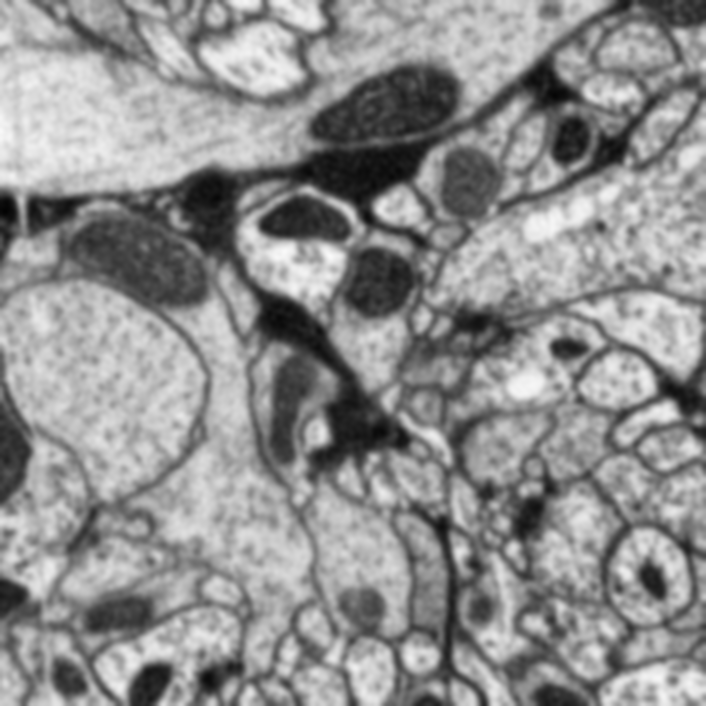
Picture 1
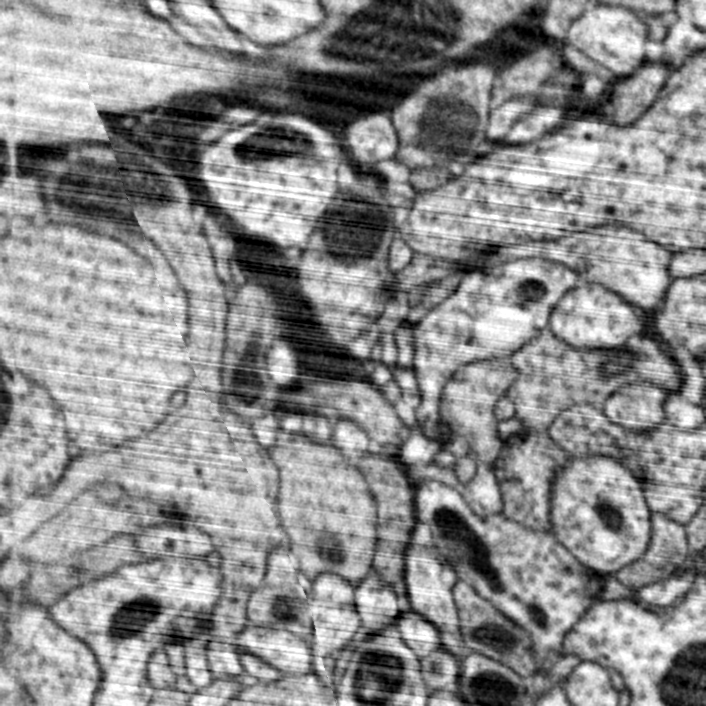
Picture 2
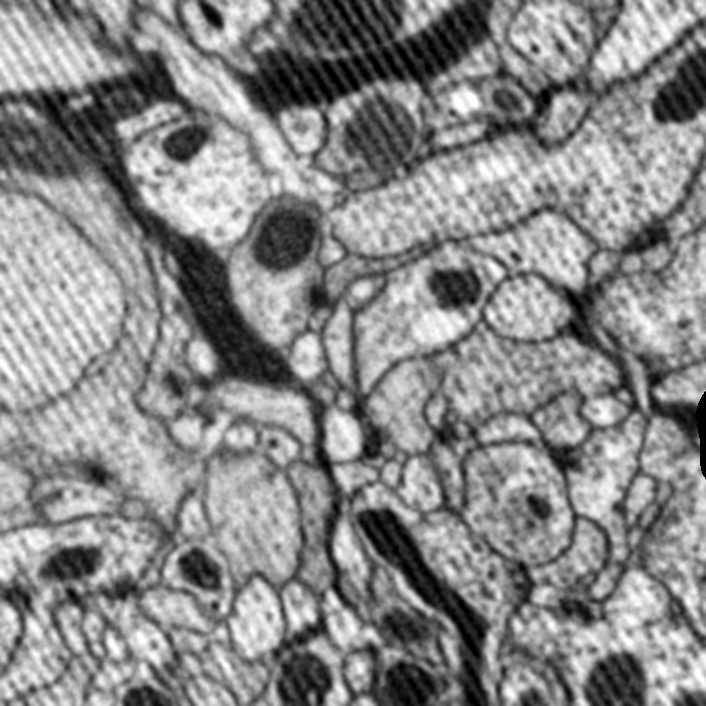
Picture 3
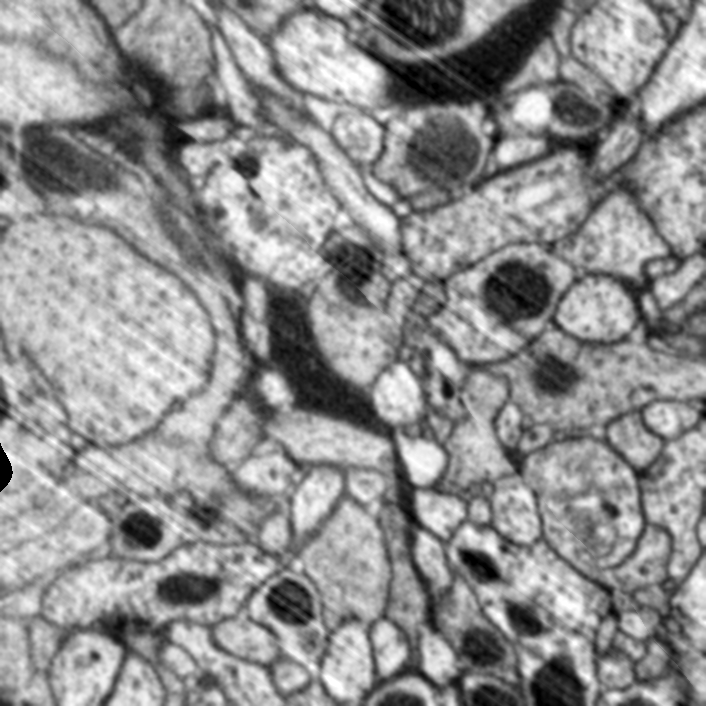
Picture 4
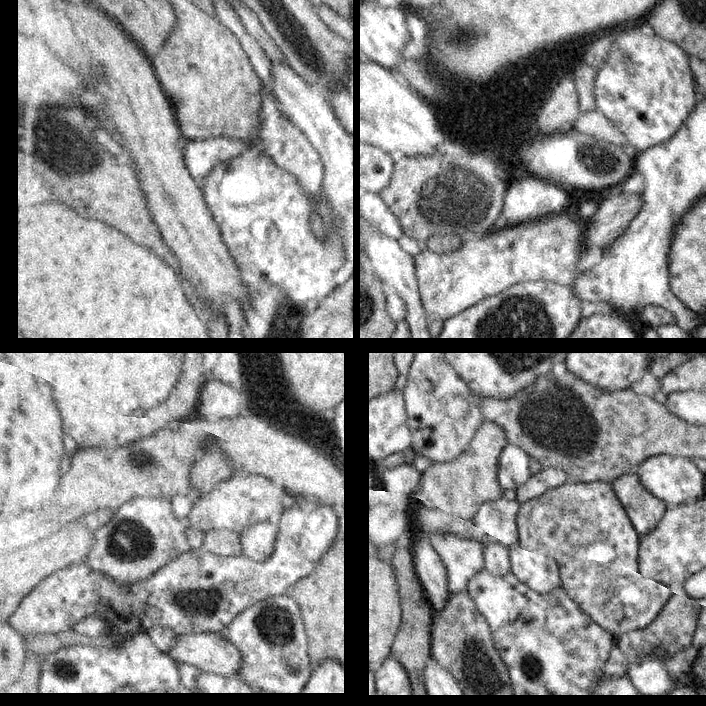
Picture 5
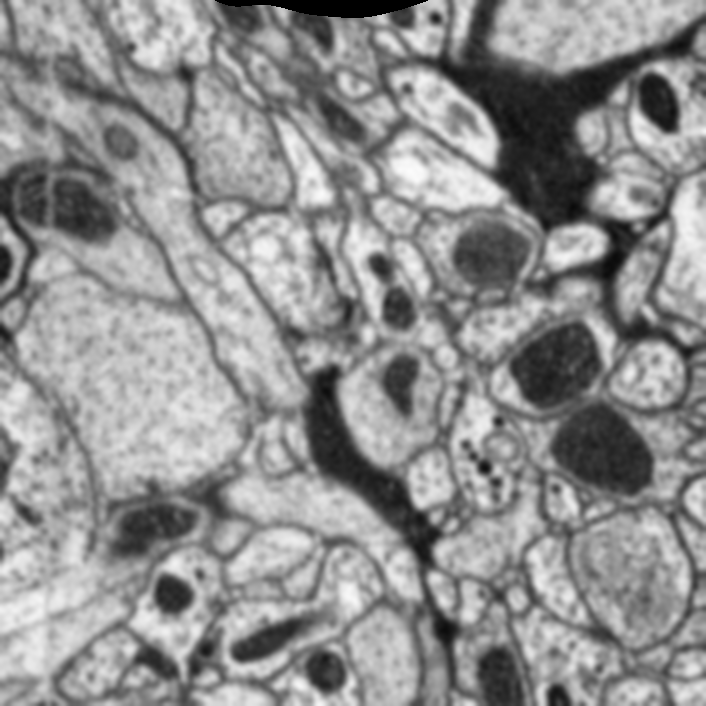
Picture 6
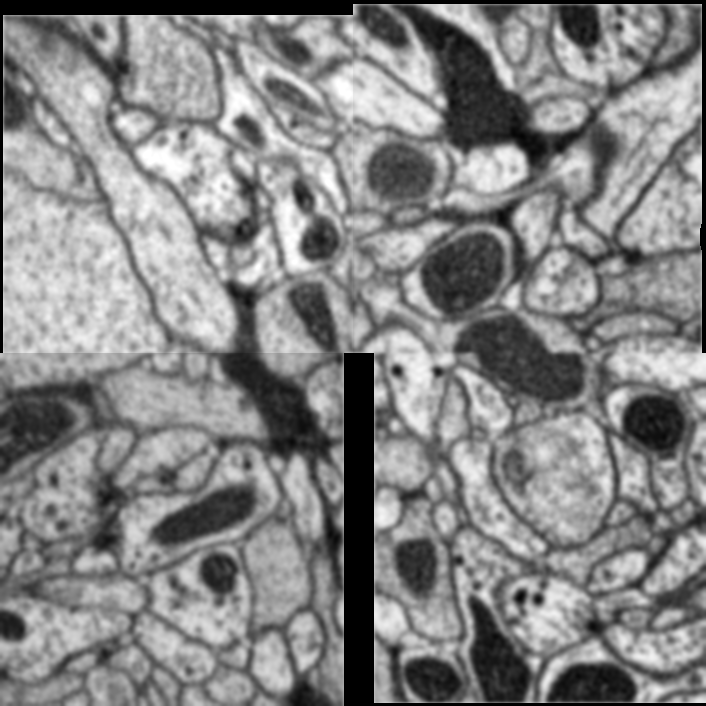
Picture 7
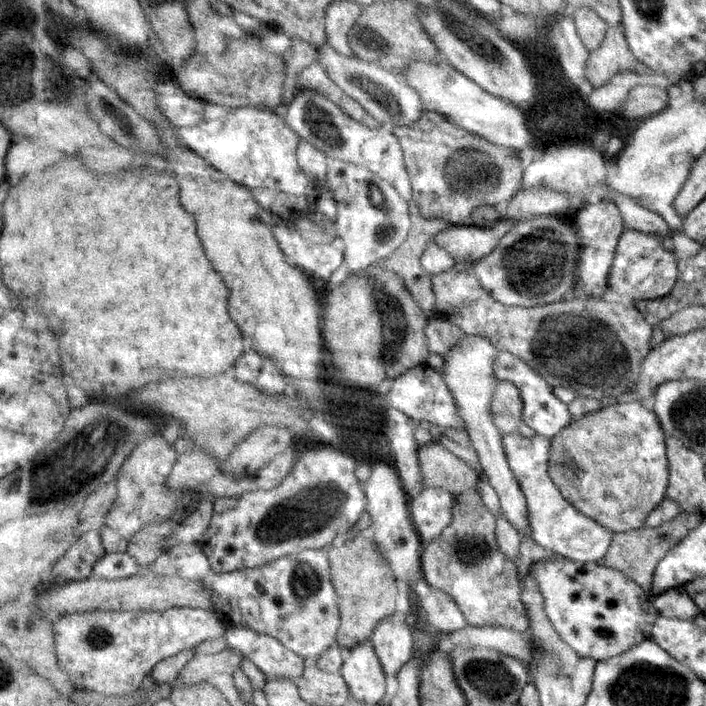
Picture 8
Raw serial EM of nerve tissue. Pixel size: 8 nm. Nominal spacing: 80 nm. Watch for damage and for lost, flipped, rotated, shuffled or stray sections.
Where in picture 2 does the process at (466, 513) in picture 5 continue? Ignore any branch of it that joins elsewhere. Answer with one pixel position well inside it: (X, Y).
(468, 406)

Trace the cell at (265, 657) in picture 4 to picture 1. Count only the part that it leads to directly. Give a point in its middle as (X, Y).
(326, 691)

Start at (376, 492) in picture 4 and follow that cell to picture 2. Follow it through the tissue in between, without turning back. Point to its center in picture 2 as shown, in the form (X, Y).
(349, 438)

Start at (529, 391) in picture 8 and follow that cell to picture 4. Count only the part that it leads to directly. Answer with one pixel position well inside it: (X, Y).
(509, 423)

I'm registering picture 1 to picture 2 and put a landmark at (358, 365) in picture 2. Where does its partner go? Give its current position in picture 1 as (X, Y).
(389, 431)

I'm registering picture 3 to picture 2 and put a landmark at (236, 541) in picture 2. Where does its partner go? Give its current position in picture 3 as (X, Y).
(152, 502)

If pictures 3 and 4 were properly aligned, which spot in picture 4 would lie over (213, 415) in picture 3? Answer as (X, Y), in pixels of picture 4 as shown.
(298, 445)

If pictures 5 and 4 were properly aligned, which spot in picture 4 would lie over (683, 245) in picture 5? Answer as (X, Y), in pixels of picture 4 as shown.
(674, 190)

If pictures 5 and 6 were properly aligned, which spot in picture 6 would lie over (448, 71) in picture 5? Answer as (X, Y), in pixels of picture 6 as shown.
(476, 115)

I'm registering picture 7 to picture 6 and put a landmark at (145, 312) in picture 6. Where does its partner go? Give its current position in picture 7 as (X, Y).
(64, 216)

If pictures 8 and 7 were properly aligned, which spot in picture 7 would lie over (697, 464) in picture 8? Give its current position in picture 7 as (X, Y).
(644, 469)

